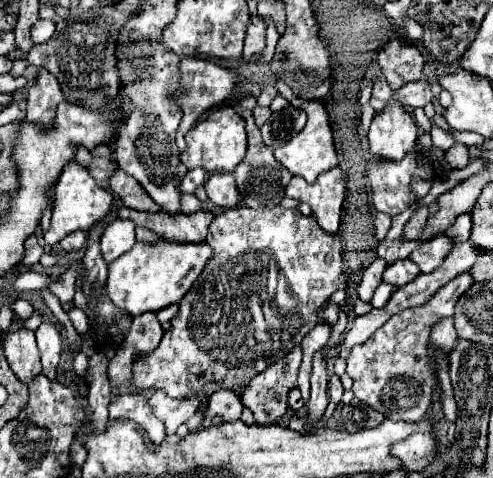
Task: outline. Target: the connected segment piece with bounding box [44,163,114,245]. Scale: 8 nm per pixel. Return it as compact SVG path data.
M70 163L68 167L64 167L64 171L56 181L54 191L56 191L56 197L54 197L54 209L52 209L52 223L50 223L50 229L44 233L44 241L48 245L62 241L66 235L74 231L90 231L98 221L102 221L112 211L114 197L106 189L98 187L92 175L78 163Z

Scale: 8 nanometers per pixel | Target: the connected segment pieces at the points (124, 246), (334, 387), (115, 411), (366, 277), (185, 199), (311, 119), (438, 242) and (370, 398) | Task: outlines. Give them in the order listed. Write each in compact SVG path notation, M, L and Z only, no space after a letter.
M124 219L110 221L100 239L100 251L102 251L104 261L112 263L122 253L126 253L134 243L136 243L136 239L134 239L134 223L132 221L128 221L128 219L126 221Z
M332 375L330 377L330 385L328 385L328 397L330 397L330 401L334 405L338 405L340 399L342 399L342 393L344 393L344 389L342 389L342 383L340 383L338 375Z
M140 391L116 395L110 401L110 417L128 417L128 419L136 421L148 433L148 437L154 445L160 445L166 437L164 423L154 415L154 411L148 403L148 397Z
M376 257L364 271L362 271L362 281L358 285L358 297L362 301L370 301L374 289L382 283L382 271L386 267L386 261L382 257Z
M182 195L182 213L192 215L202 209L202 201L196 195Z
M283 81L276 84L278 94L286 98L294 107L300 107L308 113L308 123L306 127L292 137L292 141L288 141L284 147L274 151L274 157L278 159L278 163L282 163L292 175L300 175L304 177L308 183L314 183L318 179L318 175L330 171L332 167L338 165L338 157L334 151L334 139L332 139L332 131L330 131L330 123L328 123L328 115L324 111L324 105L316 105L314 101L306 101L297 97L293 91Z
M438 235L434 239L426 241L408 259L412 259L414 263L418 263L418 267L420 267L422 273L432 273L434 269L438 269L444 263L444 259L452 251L452 247L454 247L454 241L450 237Z
M460 273L438 293L434 293L424 305L392 315L390 321L386 321L370 339L356 345L350 351L346 369L346 373L354 379L354 395L394 421L420 421L420 417L424 417L432 407L436 389L436 377L432 375L428 363L428 337L432 325L436 325L436 321L442 317L454 315L458 297L472 285L472 281L472 273Z

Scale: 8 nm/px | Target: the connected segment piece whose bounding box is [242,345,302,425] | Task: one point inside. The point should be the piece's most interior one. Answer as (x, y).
(266, 395)

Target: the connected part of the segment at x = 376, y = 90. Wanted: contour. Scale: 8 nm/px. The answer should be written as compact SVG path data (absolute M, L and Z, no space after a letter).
M376 81L374 87L372 87L372 95L374 95L376 99L388 101L388 99L392 97L392 89L388 87L388 83L384 83L384 81Z

